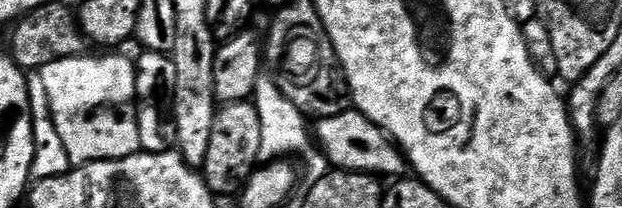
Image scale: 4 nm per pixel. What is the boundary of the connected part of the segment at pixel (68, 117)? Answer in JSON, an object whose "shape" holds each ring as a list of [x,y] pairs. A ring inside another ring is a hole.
{"shape":[[[90,55],[48,62],[48,66],[40,69],[40,92],[46,97],[50,120],[74,166],[97,160],[119,160],[140,148],[135,65],[122,56],[97,60]]]}

